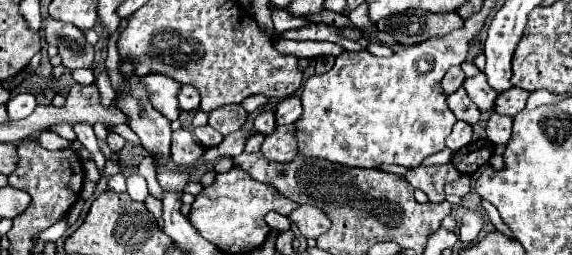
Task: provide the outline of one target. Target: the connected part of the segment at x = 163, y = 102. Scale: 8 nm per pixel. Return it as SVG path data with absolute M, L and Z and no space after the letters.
M145 75L143 83L147 83L147 89L151 91L151 103L155 103L155 109L161 111L167 119L175 121L181 115L177 101L181 83L163 75Z

